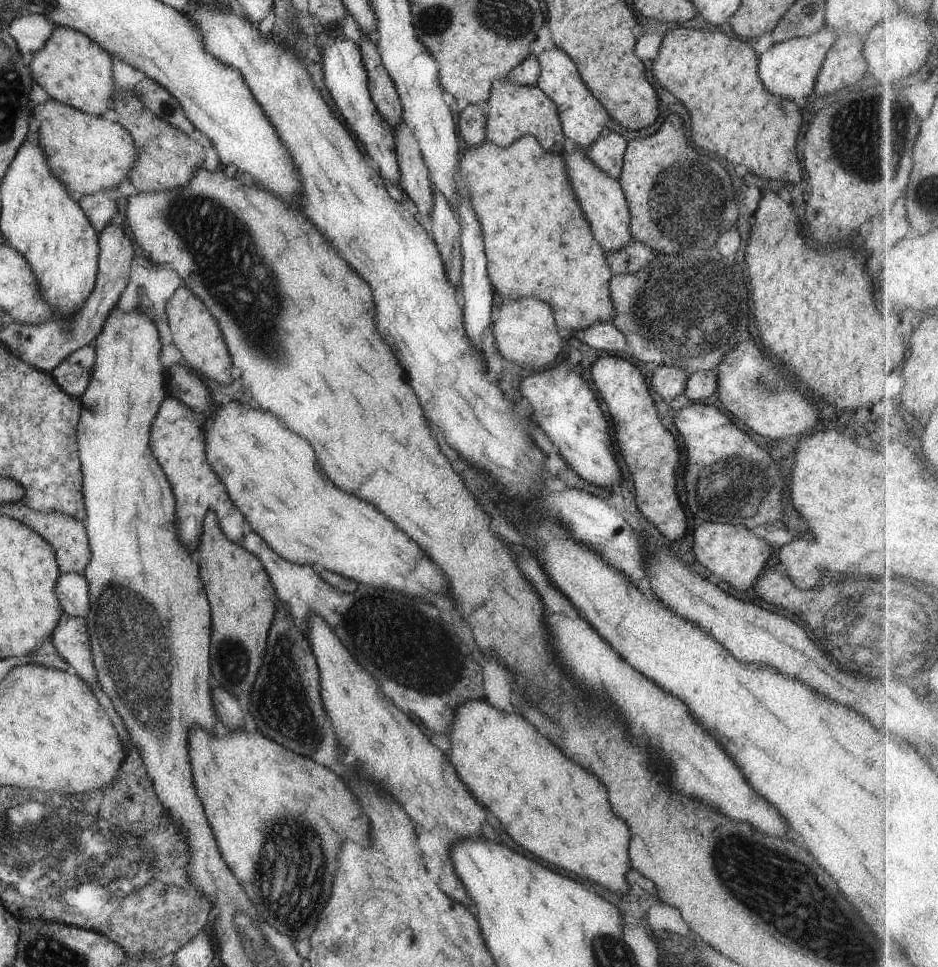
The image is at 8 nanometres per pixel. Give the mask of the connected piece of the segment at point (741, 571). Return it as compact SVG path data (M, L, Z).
M704 522L694 530L692 538L694 538L692 550L698 562L736 590L748 590L753 586L758 576L766 569L764 566L773 552L772 546L764 538L758 538L752 529L746 526Z

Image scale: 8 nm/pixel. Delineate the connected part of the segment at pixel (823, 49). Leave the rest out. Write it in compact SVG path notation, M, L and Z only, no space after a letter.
M824 26L816 34L774 43L766 53L758 58L758 76L762 80L762 85L768 90L768 93L772 92L772 94L788 98L788 100L812 98L817 75L834 42L836 42L835 31Z

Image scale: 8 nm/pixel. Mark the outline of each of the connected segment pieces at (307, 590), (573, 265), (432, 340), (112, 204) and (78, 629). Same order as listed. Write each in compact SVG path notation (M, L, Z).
M253 530L239 543L260 560L278 601L286 604L298 624L307 622L312 613L321 616L358 662L376 676L382 692L400 710L418 716L428 730L448 734L455 710L466 700L484 698L480 664L478 676L468 674L470 658L462 640L432 604L366 586L358 586L358 590L351 593L336 590L324 582L312 566L299 565L276 554Z
M527 135L506 148L486 141L482 146L468 148L459 159L459 181L470 194L472 210L482 226L493 291L498 292L504 302L516 301L524 296L544 300L554 312L557 328L578 332L588 330L592 324L611 321L616 314L610 295L613 274L604 250L594 240L590 226L572 194L563 156L547 152L534 136Z
M198 4L196 8L184 10L183 14L200 28L204 48L210 52L210 56L218 58L218 62L226 66L238 68L244 82L252 90L254 100L262 106L270 124L276 128L276 134L290 150L298 172L302 162L302 210L326 234L332 246L336 246L340 256L372 288L376 304L376 328L392 348L398 364L404 366L408 384L416 392L424 416L440 426L448 444L460 456L464 456L472 466L478 466L478 470L486 470L502 486L502 490L510 490L514 498L526 498L528 494L529 501L543 493L542 483L549 474L528 456L528 448L536 445L533 437L536 426L532 424L533 428L530 426L528 430L512 410L512 404L504 398L504 392L488 380L484 362L478 358L478 354L474 354L474 348L470 346L464 331L464 308L456 301L456 287L448 280L433 238L419 224L414 211L406 210L401 202L389 196L385 180L368 166L352 134L332 114L330 106L314 88L304 60L300 60L286 44L264 36L246 17L238 16L228 8L214 6L212 10L206 4Z
M104 191L82 196L77 202L98 234L112 224L113 218L119 212L117 201L111 199Z
M63 616L58 622L57 629L50 636L50 644L70 665L70 670L82 678L89 687L100 683L94 668L90 636L84 618Z

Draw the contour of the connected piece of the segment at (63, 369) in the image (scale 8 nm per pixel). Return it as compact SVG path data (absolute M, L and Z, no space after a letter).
M64 360L54 365L51 375L58 381L62 391L76 400L82 400L86 388L90 386L92 372L94 372L93 367L87 369L80 364Z

